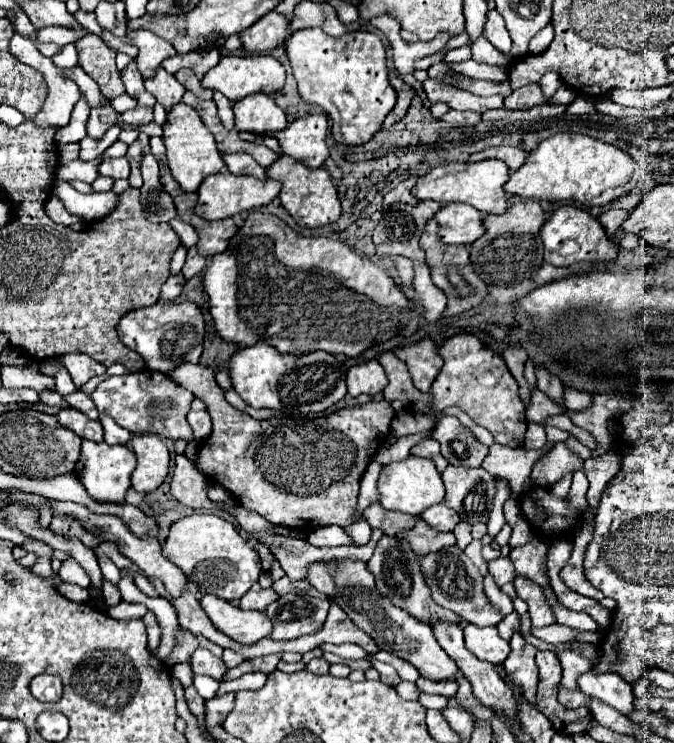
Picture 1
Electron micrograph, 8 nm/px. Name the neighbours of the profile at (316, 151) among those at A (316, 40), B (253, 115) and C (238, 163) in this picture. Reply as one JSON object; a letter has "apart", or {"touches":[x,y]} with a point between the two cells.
{"A":{"touches":[328,119]},"B":{"touches":[281,128]},"C":"apart"}

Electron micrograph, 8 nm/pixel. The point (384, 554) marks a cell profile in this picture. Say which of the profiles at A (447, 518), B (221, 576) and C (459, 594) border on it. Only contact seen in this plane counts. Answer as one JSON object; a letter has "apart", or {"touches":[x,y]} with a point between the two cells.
{"A":"apart","B":"apart","C":{"touches":[431,592]}}

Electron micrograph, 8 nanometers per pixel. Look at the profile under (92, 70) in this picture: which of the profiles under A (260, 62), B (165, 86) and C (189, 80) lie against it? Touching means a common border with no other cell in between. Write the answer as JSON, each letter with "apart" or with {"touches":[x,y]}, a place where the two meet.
{"A":"apart","B":"apart","C":"apart"}

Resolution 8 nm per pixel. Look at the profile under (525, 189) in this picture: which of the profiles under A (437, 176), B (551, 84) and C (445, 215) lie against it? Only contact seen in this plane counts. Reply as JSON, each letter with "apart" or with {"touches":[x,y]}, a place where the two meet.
{"A":{"touches":[506,182]},"B":"apart","C":"apart"}

